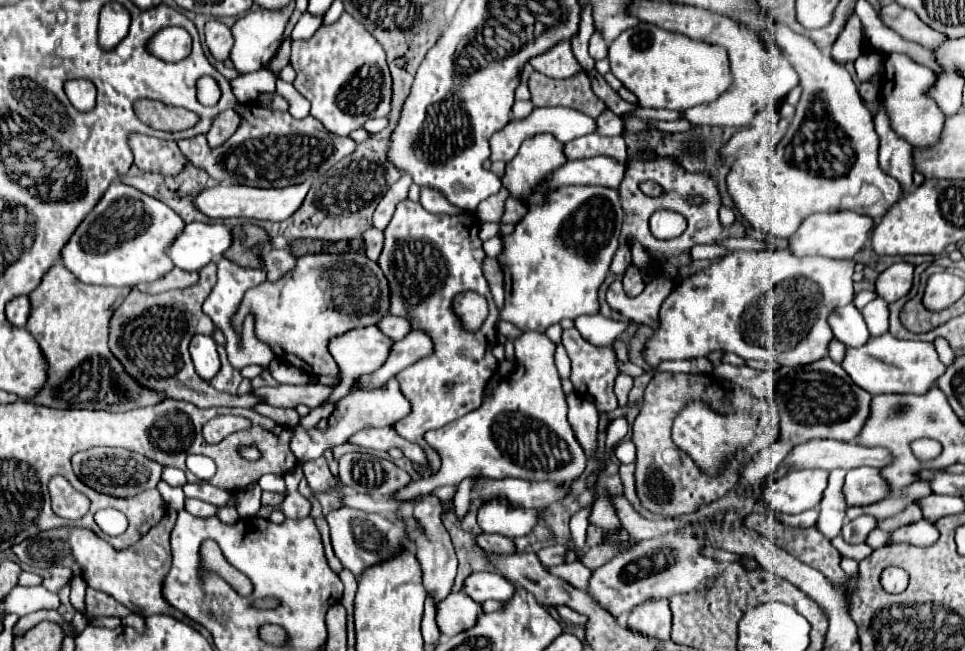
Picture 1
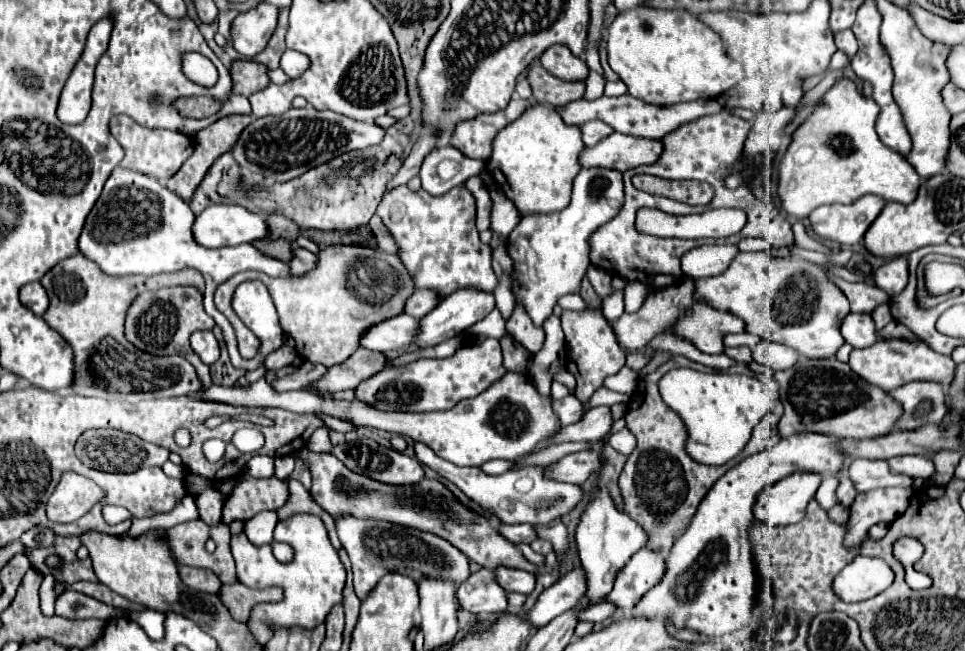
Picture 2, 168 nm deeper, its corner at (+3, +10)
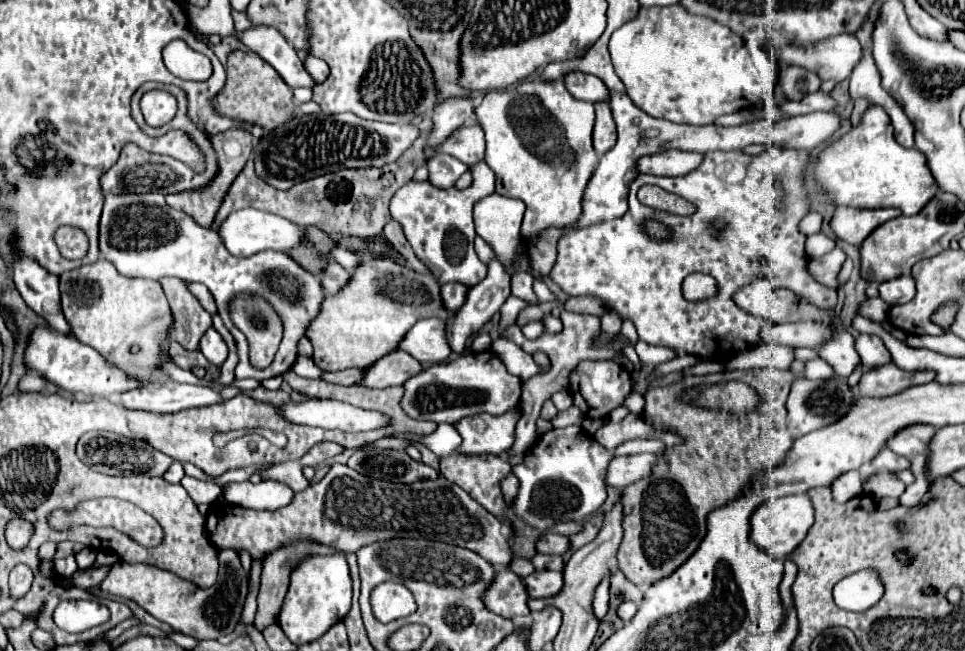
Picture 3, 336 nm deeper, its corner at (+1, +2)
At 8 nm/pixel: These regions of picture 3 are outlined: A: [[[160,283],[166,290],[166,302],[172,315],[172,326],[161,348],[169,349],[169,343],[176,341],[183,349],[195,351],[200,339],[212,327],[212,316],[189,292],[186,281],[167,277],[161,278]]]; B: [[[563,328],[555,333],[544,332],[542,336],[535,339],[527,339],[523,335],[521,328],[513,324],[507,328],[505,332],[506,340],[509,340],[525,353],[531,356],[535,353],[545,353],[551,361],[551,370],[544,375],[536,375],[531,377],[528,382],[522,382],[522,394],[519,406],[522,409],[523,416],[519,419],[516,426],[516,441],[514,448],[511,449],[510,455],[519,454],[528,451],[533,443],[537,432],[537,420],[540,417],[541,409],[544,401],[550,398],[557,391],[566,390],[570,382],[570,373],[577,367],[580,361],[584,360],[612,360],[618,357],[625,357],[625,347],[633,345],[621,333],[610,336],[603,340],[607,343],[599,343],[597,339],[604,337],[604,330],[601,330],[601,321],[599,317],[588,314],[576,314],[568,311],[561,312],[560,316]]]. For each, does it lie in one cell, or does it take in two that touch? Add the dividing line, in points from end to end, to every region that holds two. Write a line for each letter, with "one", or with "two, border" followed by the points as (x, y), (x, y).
A: one
B: one

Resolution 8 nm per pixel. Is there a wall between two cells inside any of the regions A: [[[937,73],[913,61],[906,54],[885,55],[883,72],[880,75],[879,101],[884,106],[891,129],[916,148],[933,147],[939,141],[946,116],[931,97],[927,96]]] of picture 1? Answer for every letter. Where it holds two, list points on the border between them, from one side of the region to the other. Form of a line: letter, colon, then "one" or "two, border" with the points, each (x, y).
A: one

